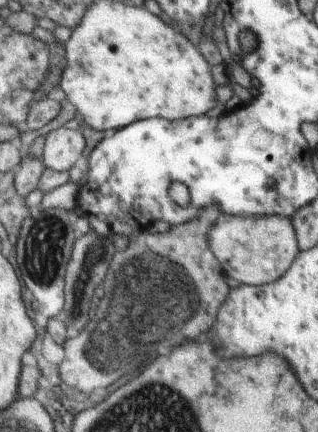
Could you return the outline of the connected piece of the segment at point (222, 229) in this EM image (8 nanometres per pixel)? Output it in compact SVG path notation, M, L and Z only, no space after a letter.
M225 215L223 221L215 223L207 233L207 245L213 251L221 269L240 284L261 285L279 279L297 257L296 230L292 220L279 215L259 217L235 217Z

